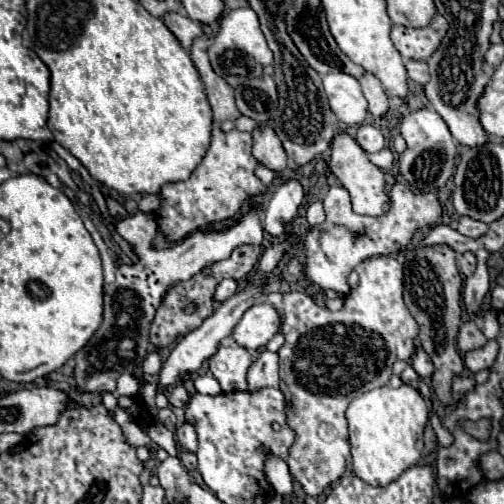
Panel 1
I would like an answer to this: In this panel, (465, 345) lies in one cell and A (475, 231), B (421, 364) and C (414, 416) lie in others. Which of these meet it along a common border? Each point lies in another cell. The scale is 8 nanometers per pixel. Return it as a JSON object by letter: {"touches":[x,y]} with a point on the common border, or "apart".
{"A":"apart","B":"apart","C":"apart"}

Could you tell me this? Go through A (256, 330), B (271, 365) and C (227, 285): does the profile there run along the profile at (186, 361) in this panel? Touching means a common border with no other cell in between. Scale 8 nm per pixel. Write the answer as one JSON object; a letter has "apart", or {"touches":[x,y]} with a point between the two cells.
{"A":{"touches":[242,315]},"B":"apart","C":{"touches":[229,298]}}

